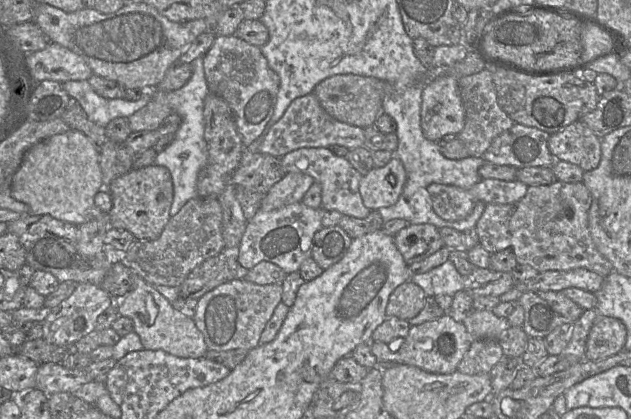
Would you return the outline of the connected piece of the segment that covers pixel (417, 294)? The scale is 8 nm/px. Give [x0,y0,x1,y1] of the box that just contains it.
[386,280,425,321]

